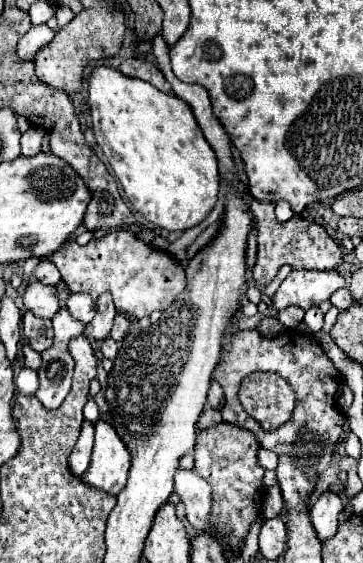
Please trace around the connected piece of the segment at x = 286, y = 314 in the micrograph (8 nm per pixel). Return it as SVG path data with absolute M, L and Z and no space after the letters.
M286 307L278 311L278 321L282 321L286 327L296 327L304 319L304 309L300 307Z

